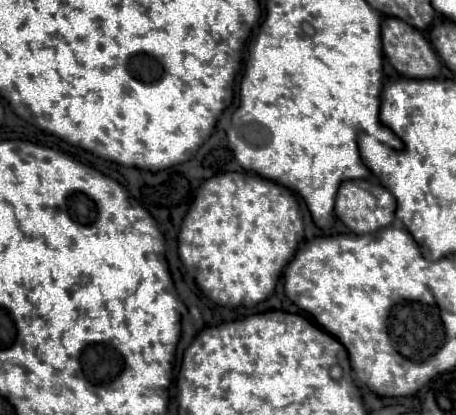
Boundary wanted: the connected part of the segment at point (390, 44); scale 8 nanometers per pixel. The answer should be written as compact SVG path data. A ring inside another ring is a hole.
M400 18L382 20L382 46L388 62L406 78L440 76L440 58L426 36Z

